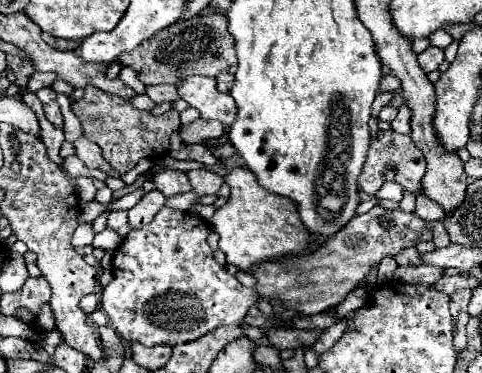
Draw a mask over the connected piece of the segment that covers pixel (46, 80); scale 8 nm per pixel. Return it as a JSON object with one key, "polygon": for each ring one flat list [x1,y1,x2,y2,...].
{"polygon":[[34,72,29,79,27,88,25,90,21,89,16,94,16,96,22,98,26,91,36,92,41,88,50,87,51,84,53,84,53,82,55,82,56,79,57,76,50,72,46,72,46,73]]}

